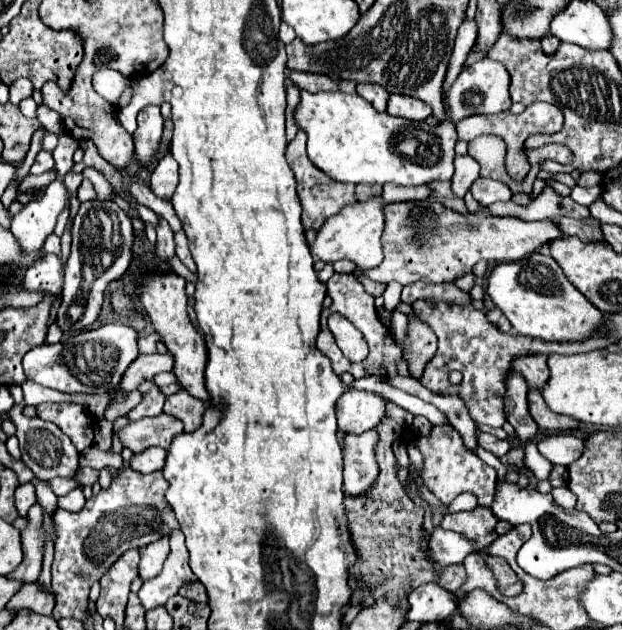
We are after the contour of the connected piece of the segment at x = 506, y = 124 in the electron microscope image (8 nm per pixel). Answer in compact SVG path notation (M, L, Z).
M532 103L520 115L512 115L510 111L502 111L502 113L496 113L496 115L472 115L472 117L466 117L466 119L456 123L456 133L458 133L460 141L468 141L468 139L474 139L474 137L486 135L486 133L502 137L506 141L506 147L508 147L508 153L506 153L508 175L514 181L524 181L530 167L528 167L528 163L524 163L526 167L518 167L518 161L520 161L520 157L524 159L522 145L524 145L526 137L530 137L532 133L556 133L556 131L562 129L562 123L564 123L564 117L562 117L562 111L558 107L548 105L548 103Z

